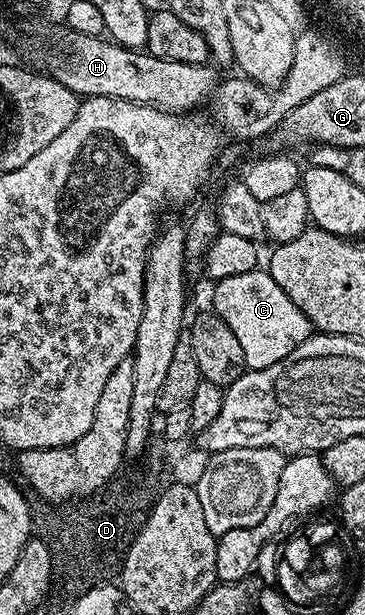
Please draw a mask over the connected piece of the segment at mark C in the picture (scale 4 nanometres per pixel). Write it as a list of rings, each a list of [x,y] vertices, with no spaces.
[[[256,269],[249,273],[237,273],[237,277],[225,277],[218,280],[214,287],[215,292],[211,295],[210,306],[215,314],[221,317],[221,321],[225,321],[229,329],[233,329],[241,350],[245,352],[245,365],[248,371],[260,371],[269,369],[269,365],[277,365],[277,361],[289,357],[289,353],[293,353],[297,345],[311,338],[313,328],[309,317],[305,317],[305,313],[301,313],[301,309],[297,309],[297,305],[289,301],[285,289],[281,289],[281,285],[273,281],[270,270]]]

